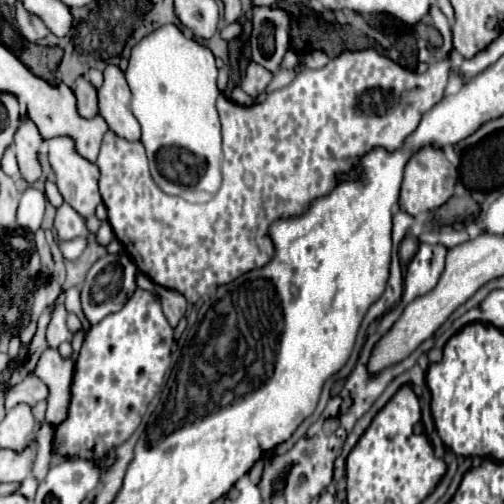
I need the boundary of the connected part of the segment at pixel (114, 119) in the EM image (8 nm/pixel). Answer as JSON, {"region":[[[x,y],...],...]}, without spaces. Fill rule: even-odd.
{"region":[[[119,67],[105,69],[105,81],[99,87],[99,115],[107,121],[109,129],[123,139],[139,141],[141,127],[131,113],[131,91]]]}

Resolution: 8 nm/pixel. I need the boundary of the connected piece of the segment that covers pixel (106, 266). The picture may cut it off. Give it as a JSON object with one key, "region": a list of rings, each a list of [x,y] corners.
{"region":[[[105,255],[89,269],[81,285],[81,309],[91,325],[95,325],[109,313],[115,313],[117,309],[121,309],[121,305],[125,305],[125,301],[137,289],[135,275],[137,275],[137,267],[127,255]]]}

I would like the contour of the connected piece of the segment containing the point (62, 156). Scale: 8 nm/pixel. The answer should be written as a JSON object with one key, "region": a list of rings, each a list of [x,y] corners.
{"region":[[[55,137],[55,139],[49,139],[47,143],[49,143],[49,163],[55,173],[55,185],[59,187],[65,203],[69,203],[85,219],[87,231],[95,233],[102,224],[95,217],[95,209],[101,203],[101,195],[97,187],[97,181],[99,181],[97,165],[85,161],[83,157],[77,157],[77,153],[73,153],[73,141],[69,141],[69,137]]]}

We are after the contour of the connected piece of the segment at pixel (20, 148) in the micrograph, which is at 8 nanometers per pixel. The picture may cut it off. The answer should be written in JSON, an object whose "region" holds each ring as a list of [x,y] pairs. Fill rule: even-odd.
{"region":[[[23,117],[19,131],[15,133],[15,155],[19,163],[19,175],[27,183],[35,183],[41,177],[41,165],[39,165],[39,145],[41,137],[33,125],[29,125],[29,119]]]}

